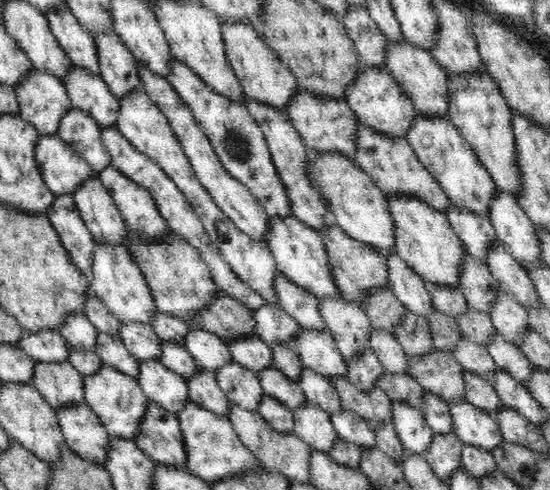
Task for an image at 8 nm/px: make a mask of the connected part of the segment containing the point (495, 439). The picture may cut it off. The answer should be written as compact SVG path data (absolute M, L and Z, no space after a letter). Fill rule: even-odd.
M468 401L448 404L448 407L454 423L454 434L466 445L492 452L505 440L496 420L481 408Z

